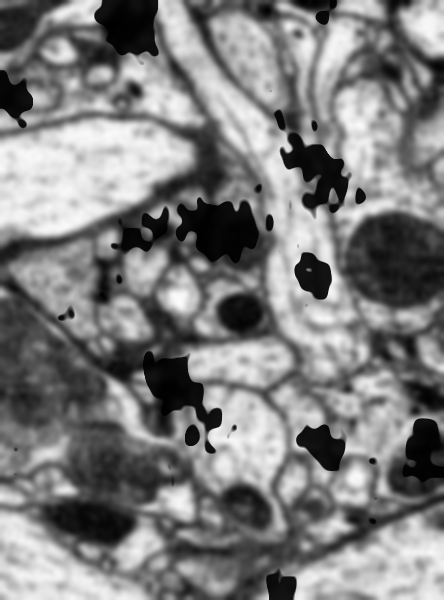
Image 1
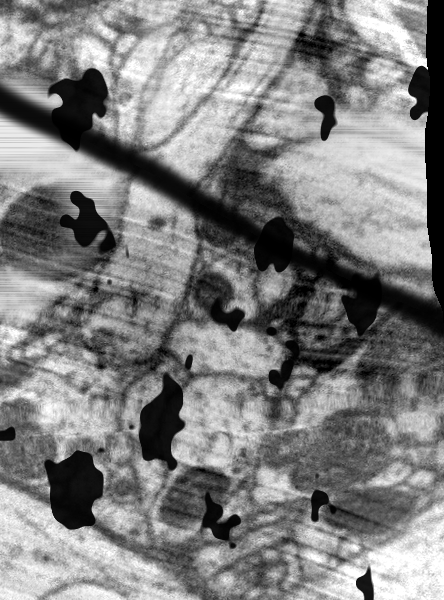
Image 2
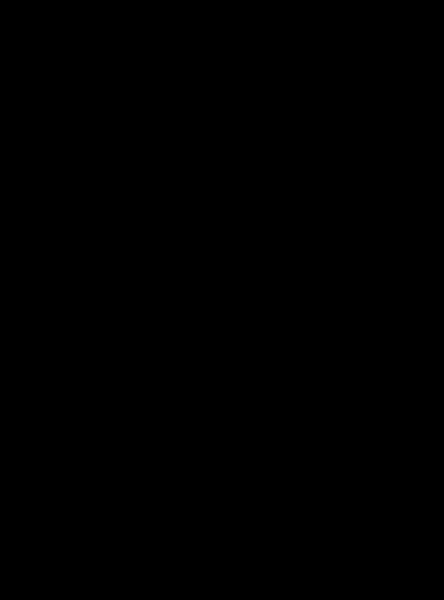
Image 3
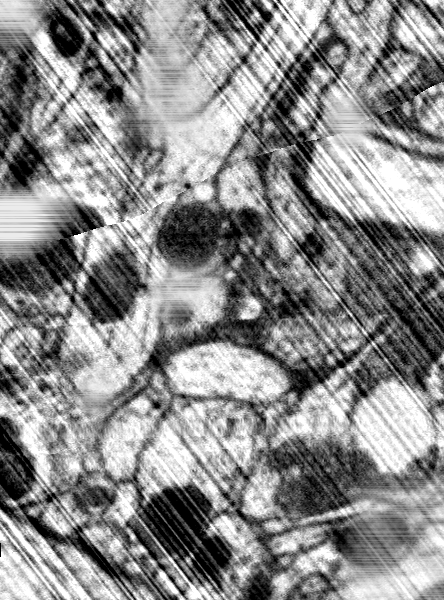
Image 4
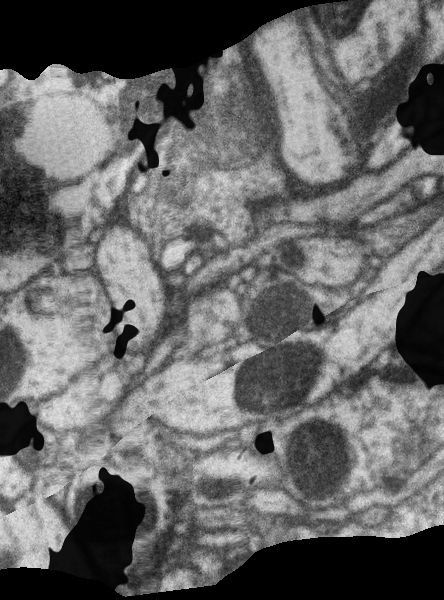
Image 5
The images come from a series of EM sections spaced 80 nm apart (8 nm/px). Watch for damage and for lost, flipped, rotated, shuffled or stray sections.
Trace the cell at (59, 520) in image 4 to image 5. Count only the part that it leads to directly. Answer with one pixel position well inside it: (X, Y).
(4, 475)

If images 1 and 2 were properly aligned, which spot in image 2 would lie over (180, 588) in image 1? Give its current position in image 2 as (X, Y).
(258, 576)

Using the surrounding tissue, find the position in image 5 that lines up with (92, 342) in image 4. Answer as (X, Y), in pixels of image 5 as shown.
(219, 407)

